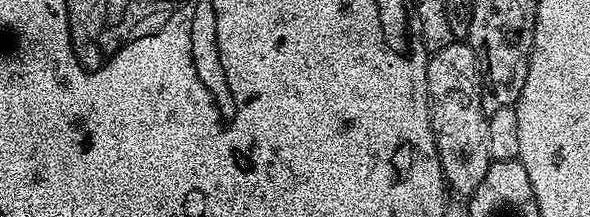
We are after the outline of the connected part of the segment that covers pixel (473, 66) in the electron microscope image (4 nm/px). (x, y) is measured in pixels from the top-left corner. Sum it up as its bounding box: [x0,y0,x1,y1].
[426,40,494,196]

